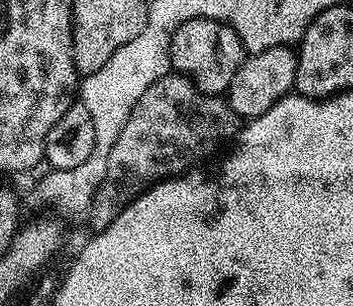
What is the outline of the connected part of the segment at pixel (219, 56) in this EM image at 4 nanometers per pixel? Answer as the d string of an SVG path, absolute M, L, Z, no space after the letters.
M192 19L191 21L187 21L186 23L181 23L176 29L175 33L171 37L171 41L169 42L169 66L172 68L174 72L180 73L185 76L187 79L191 79L193 84L198 87L201 91L207 92L209 95L221 95L222 93L228 92L229 90L229 82L233 80L235 77L235 73L240 69L241 64L243 62L243 48L241 46L241 42L239 41L239 37L237 36L237 32L233 30L232 27L229 26L228 23L222 23L220 19Z

